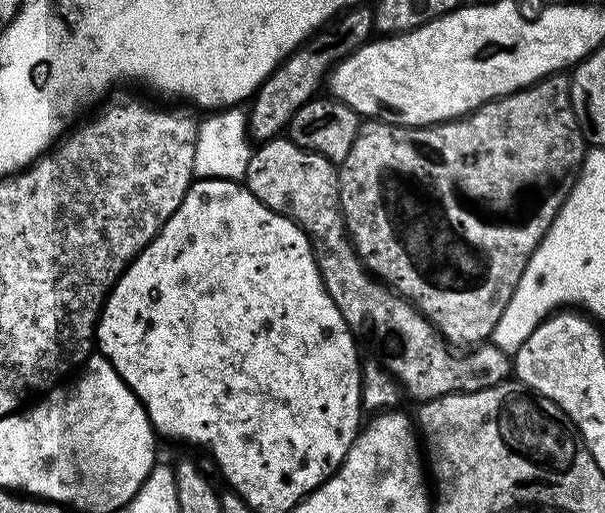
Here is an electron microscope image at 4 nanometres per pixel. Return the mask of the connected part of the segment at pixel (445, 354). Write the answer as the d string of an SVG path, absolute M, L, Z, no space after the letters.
M275 138L259 143L253 149L244 183L264 206L300 225L302 233L310 239L316 270L321 274L322 284L332 302L336 303L336 310L340 310L351 330L367 328L382 343L386 351L386 371L414 402L434 400L449 392L475 392L503 383L511 375L512 360L497 343L483 343L478 350L482 352L476 353L474 360L453 360L451 349L434 325L410 301L366 271L346 239L346 224L342 221L338 197L338 174L335 161L319 152L296 146L296 142L288 138Z

